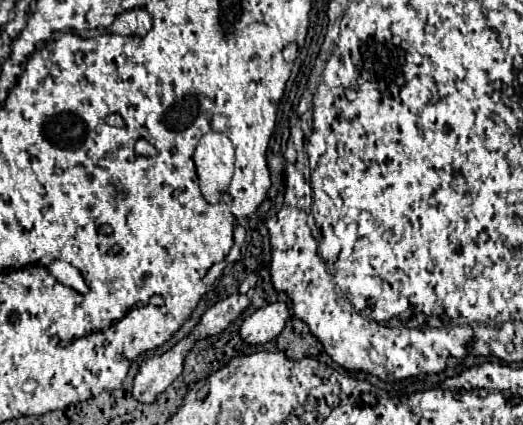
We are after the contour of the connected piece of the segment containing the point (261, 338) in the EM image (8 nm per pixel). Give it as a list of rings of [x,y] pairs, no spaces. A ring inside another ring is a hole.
[[[283,302],[267,304],[243,320],[239,334],[247,344],[267,344],[283,332],[287,316],[289,310]]]

